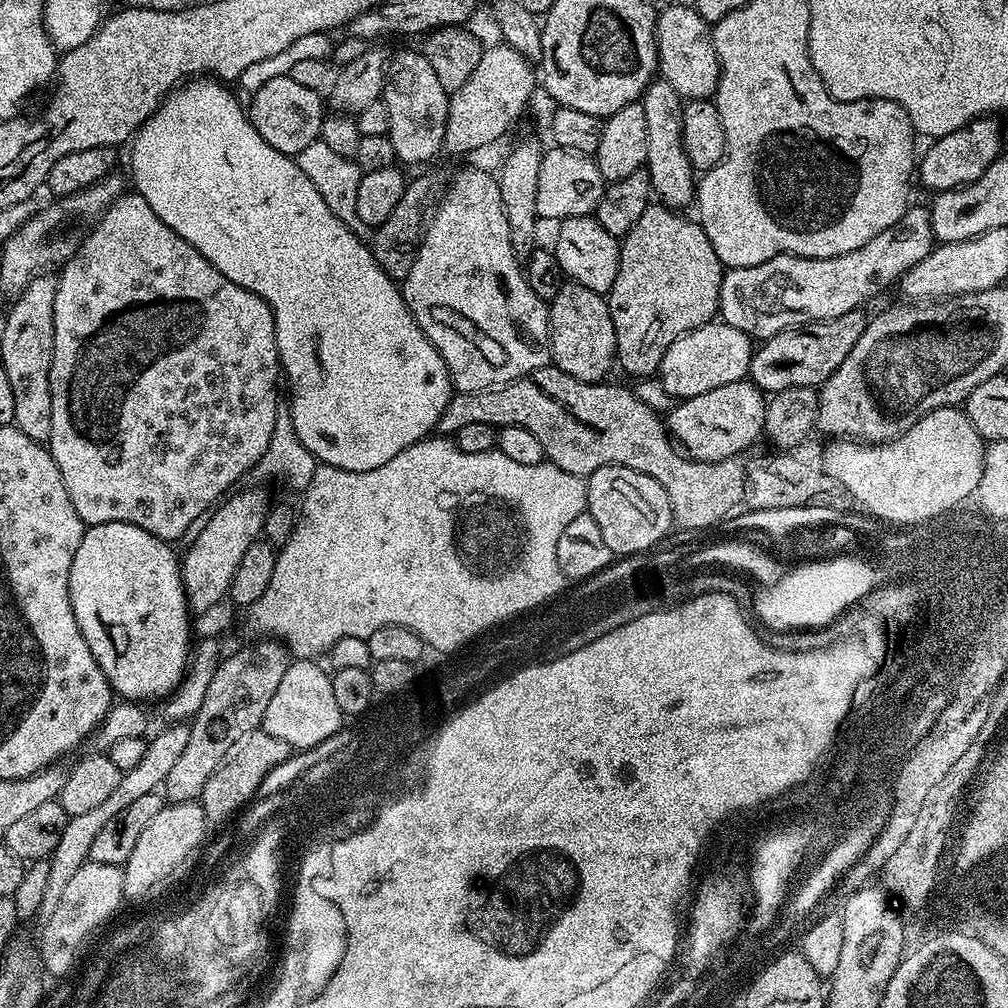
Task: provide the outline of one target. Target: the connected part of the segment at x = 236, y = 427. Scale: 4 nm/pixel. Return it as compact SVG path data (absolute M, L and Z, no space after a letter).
M139 194L120 196L104 211L104 217L72 259L59 269L56 282L54 358L50 366L52 421L46 447L62 474L62 482L66 482L66 494L70 494L74 510L78 510L78 518L82 518L88 526L125 520L127 524L136 524L158 539L169 542L176 542L179 536L187 537L188 527L192 523L195 525L229 489L236 486L231 484L238 483L247 472L251 473L262 454L266 454L270 434L274 434L278 407L276 379L279 381L281 376L274 314L266 301L258 298L258 294L230 282L230 278L226 278L226 274L222 274L222 270L215 268L209 260L202 258L190 242L174 234L174 230L170 230L170 226L166 226L154 210L150 210L146 198Z

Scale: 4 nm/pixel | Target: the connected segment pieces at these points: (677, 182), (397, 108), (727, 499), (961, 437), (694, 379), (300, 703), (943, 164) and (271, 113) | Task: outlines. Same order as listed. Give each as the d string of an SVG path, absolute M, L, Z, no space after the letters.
M656 78L644 91L639 101L646 110L646 171L655 199L668 208L684 210L696 199L697 177L682 142L682 114L685 101L670 86L670 82Z
M400 52L391 57L386 69L382 97L386 110L390 110L388 137L390 142L394 142L396 159L401 165L424 164L436 155L441 155L448 125L450 94L438 82L438 77L426 56L416 52Z
M558 367L539 368L522 378L502 384L499 388L456 392L446 410L442 410L438 428L439 431L444 431L441 433L455 434L462 426L472 425L474 422L486 423L497 430L506 426L526 426L526 430L530 430L530 434L534 434L538 442L542 442L545 457L570 474L587 478L602 466L626 466L630 470L638 470L638 474L654 478L654 482L658 482L658 486L666 490L666 498L670 498L672 507L672 519L679 527L681 524L684 528L712 528L723 516L731 517L746 496L745 461L740 458L718 462L692 459L674 443L661 413L650 410L646 402L638 402L631 387L623 388L620 384L608 383L587 384L570 378L570 374Z
M953 406L926 414L910 430L884 444L833 439L824 448L822 467L870 515L885 520L885 525L919 526L959 509L969 499L980 484L985 451L986 442L970 418Z
M723 322L703 324L701 328L679 336L670 350L666 350L660 363L658 379L672 397L688 400L692 396L706 394L706 390L745 379L752 367L753 351L752 337L742 330L734 330L734 326Z
M312 658L293 659L286 674L282 674L282 682L278 682L278 690L274 690L274 698L266 705L264 732L282 738L294 750L313 750L339 733L340 723L346 720L338 710L329 669L323 663L316 663L320 662Z
M991 115L979 116L966 126L962 126L957 132L951 132L945 136L937 136L931 141L928 153L921 155L918 160L918 184L929 188L929 193L949 192L955 188L966 186L982 174L992 165L1001 154L1000 124L999 119Z
M282 76L271 79L257 92L251 93L250 100L252 105L246 108L248 121L266 142L270 142L270 146L274 146L274 150L296 158L306 146L320 139L326 115L326 100L321 93L294 82L294 78Z

